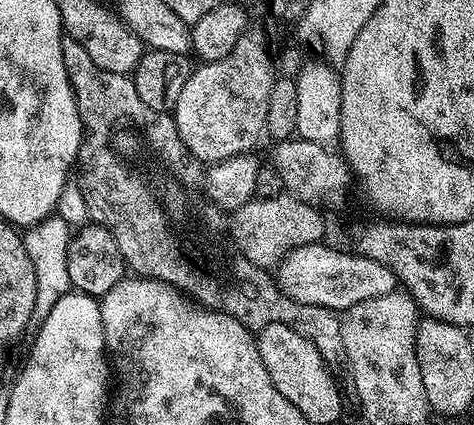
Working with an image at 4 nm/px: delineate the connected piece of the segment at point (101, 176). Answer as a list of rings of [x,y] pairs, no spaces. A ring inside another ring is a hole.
[[[64,38],[63,60],[83,126],[83,140],[77,160],[79,191],[85,198],[91,199],[87,203],[90,218],[113,233],[113,241],[117,241],[117,249],[121,249],[124,264],[130,270],[132,267],[136,276],[156,279],[170,287],[176,287],[199,306],[233,317],[248,329],[258,329],[274,323],[292,324],[297,333],[317,345],[317,353],[321,353],[325,365],[335,376],[344,404],[348,408],[358,408],[357,385],[351,376],[351,366],[339,332],[340,316],[324,307],[301,305],[285,297],[274,278],[270,274],[266,275],[268,272],[260,269],[253,261],[249,261],[242,250],[234,251],[233,248],[226,247],[221,236],[198,227],[191,220],[191,195],[183,188],[183,179],[179,176],[179,167],[189,163],[189,156],[187,146],[177,133],[174,118],[166,111],[149,109],[149,105],[145,105],[145,101],[141,101],[137,94],[131,75],[109,73],[109,69],[101,69],[101,65],[96,65],[89,53],[85,53],[84,47],[77,45],[77,41]]]

